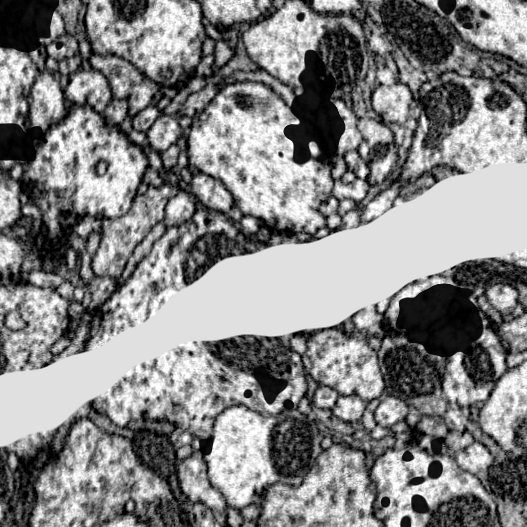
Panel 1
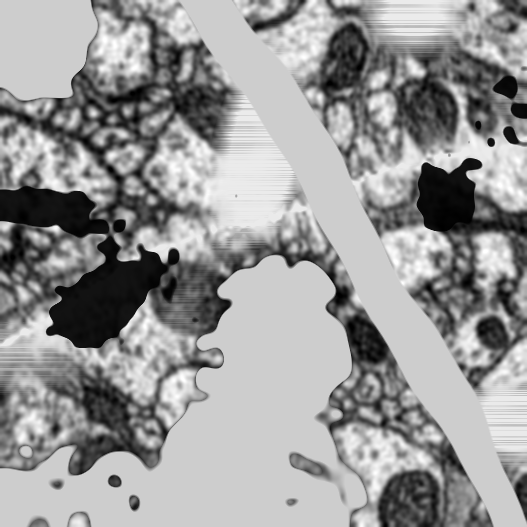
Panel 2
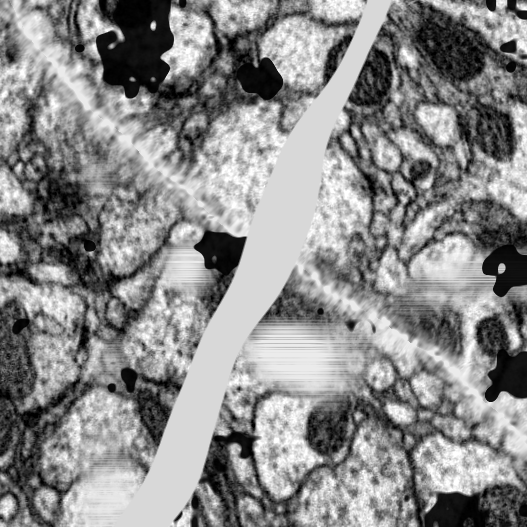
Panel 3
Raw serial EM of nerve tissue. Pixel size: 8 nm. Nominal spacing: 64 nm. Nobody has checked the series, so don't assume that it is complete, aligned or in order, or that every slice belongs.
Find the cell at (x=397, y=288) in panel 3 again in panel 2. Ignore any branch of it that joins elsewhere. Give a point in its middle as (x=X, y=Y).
(x=319, y=243)

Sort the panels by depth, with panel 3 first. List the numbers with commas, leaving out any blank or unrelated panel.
3, 1, 2

